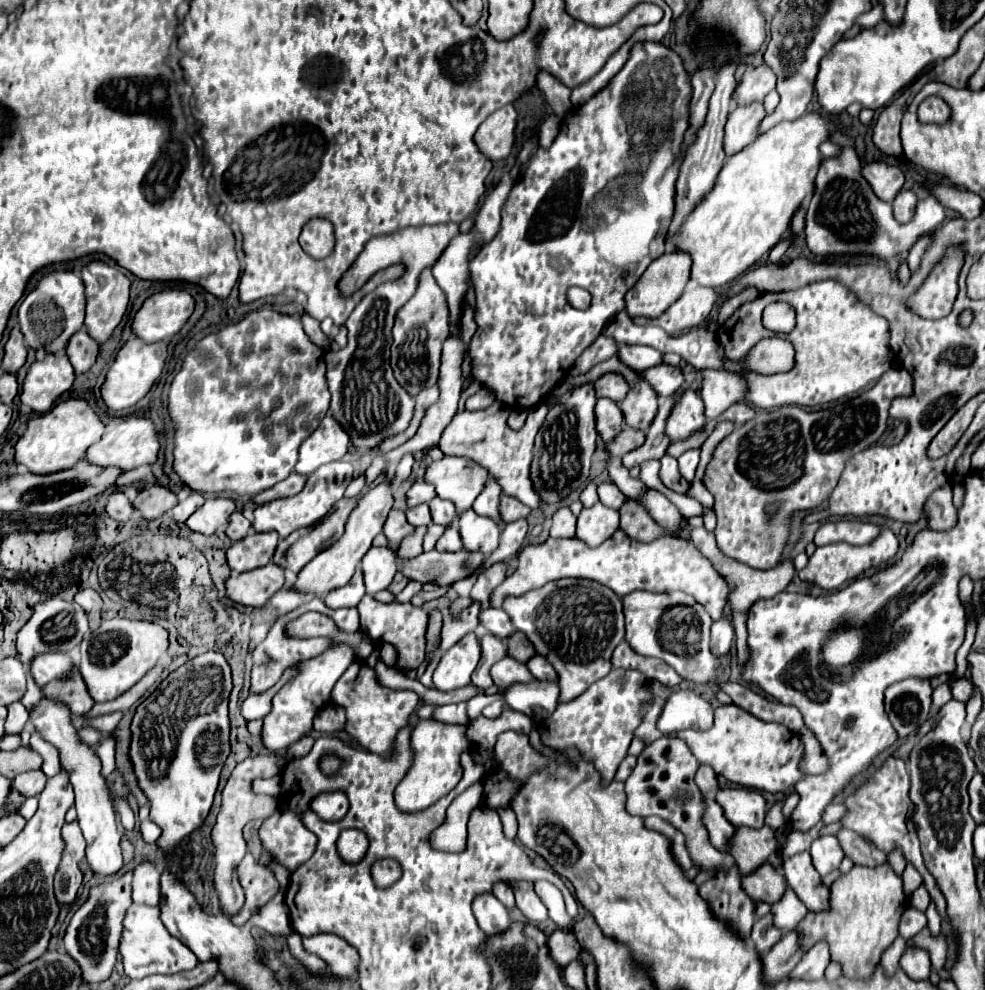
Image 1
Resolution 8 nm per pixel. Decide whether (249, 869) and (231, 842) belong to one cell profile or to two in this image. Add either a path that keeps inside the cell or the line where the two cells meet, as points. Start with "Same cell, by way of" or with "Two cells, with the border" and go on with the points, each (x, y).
Two cells, with the border (229, 916), (238, 913), (245, 903), (245, 893), (240, 885), (237, 870), (248, 852)

